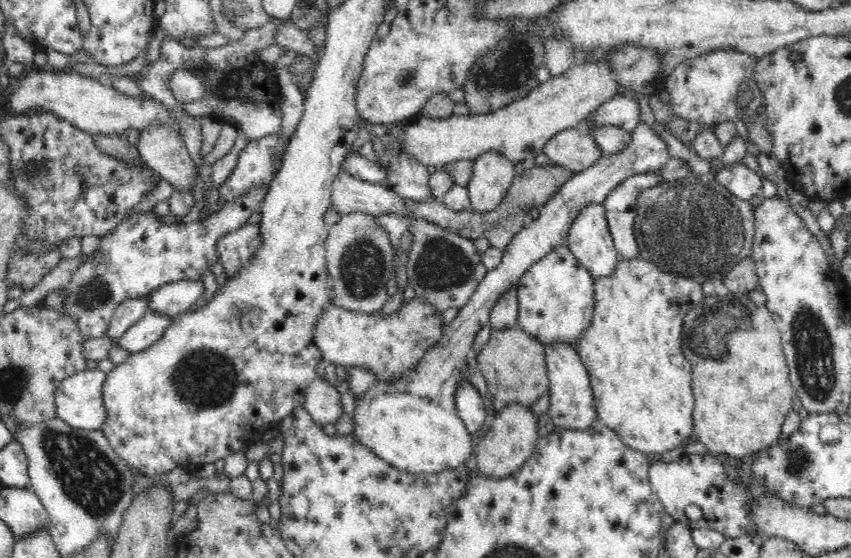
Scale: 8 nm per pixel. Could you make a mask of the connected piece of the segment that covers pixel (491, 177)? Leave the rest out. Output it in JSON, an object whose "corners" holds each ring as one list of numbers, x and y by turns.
{"corners":[[495,151,483,153,476,159,466,186,469,190,470,209,486,214,498,208,506,196,506,190,512,186,516,175,515,166,516,162]]}

